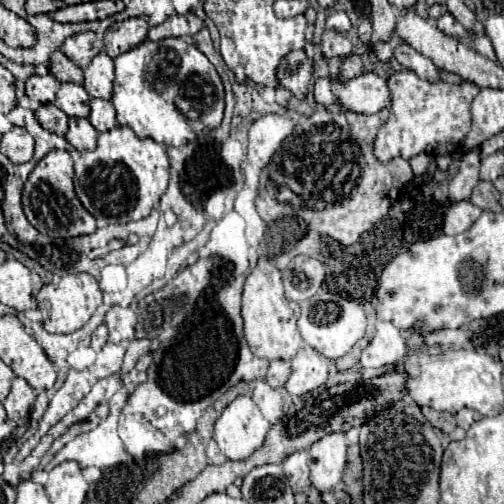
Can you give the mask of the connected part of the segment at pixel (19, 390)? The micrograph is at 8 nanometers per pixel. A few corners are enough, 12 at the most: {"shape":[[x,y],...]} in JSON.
{"shape":[[24,379],[12,381],[4,401],[10,419],[28,415],[34,399]]}

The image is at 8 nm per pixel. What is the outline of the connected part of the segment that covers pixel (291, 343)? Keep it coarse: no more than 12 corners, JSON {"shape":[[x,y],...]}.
{"shape":[[258,259],[242,295],[246,341],[258,357],[292,359],[298,303],[280,269]]}

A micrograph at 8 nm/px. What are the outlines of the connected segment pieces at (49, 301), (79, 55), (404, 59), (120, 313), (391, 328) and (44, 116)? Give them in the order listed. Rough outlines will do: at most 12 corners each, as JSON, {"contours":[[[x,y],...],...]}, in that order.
{"contours":[[[64,275],[36,301],[48,333],[80,329],[100,307],[92,275]],[[92,31],[68,37],[60,51],[86,69],[104,47]],[[406,43],[394,57],[400,65],[428,81],[438,79],[438,67]],[[114,305],[106,313],[112,343],[134,339],[136,313]],[[378,321],[362,351],[366,369],[380,369],[404,355],[402,331]],[[52,103],[40,105],[34,115],[44,129],[58,136],[68,131],[68,117]]]}

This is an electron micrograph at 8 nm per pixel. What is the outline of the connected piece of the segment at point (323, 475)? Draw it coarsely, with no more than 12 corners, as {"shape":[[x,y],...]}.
{"shape":[[346,435],[308,451],[310,481],[324,493],[342,481]]}

